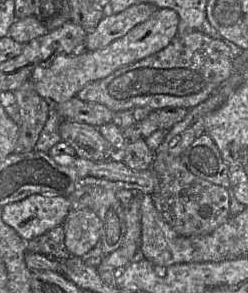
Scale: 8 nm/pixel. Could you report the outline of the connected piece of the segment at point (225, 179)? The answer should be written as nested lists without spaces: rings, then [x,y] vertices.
[[[206,132],[193,141],[181,158],[194,175],[213,184],[230,187],[228,166]]]

